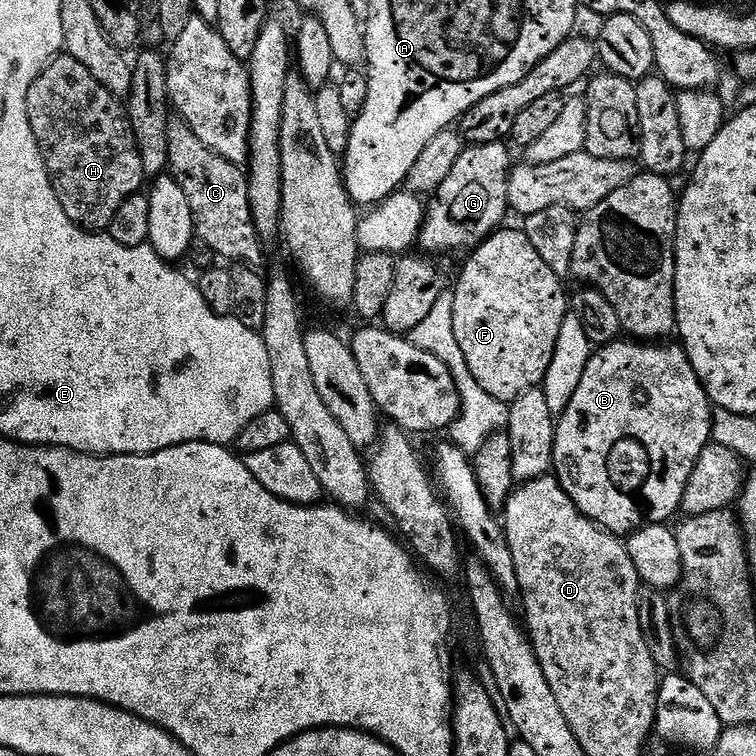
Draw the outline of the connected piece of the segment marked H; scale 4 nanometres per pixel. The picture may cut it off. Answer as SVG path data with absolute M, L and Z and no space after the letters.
M60 54L30 86L26 115L28 128L40 147L40 157L48 171L48 183L52 185L64 213L77 228L89 234L103 233L108 227L111 229L120 209L146 183L140 147L136 145L136 133L126 115L125 105L92 77L89 68L72 56Z

